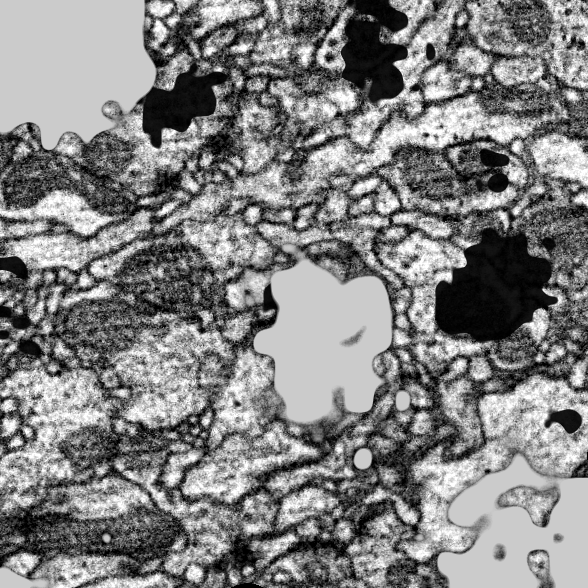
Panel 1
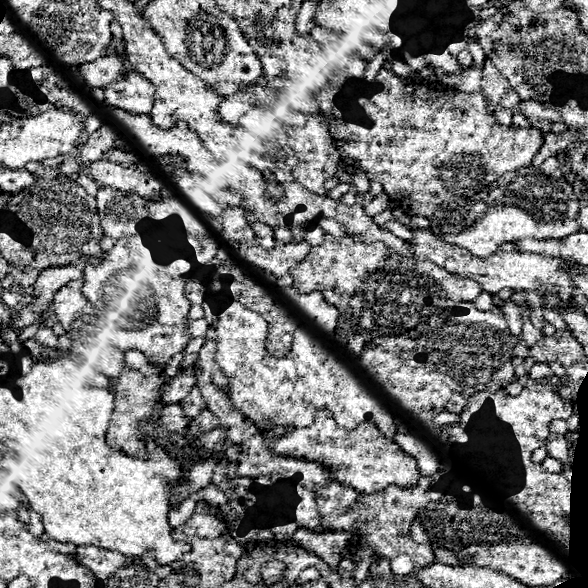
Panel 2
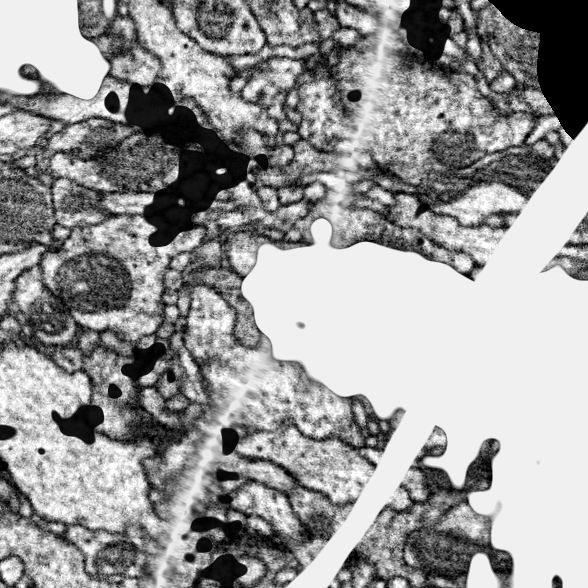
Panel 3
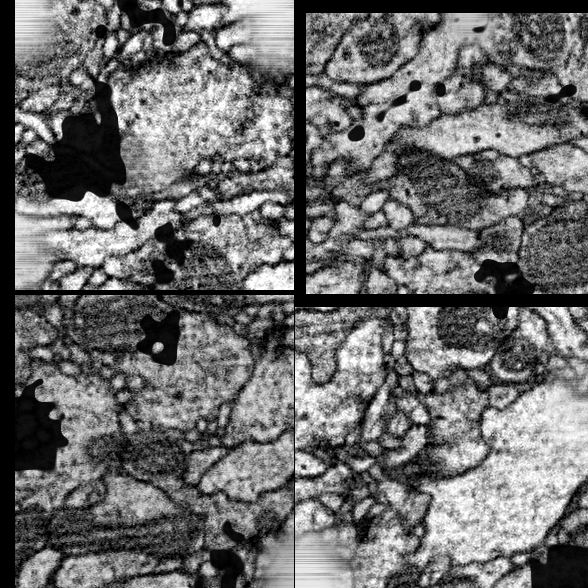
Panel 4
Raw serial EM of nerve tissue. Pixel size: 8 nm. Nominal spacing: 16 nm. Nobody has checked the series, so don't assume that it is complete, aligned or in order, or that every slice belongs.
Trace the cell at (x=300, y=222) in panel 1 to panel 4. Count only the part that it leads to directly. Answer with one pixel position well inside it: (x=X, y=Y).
(x=320, y=228)

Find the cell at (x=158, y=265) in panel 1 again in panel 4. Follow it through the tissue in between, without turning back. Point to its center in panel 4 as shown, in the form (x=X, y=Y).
(x=204, y=267)

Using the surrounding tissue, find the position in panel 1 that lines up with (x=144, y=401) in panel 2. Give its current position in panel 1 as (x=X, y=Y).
(x=449, y=406)

